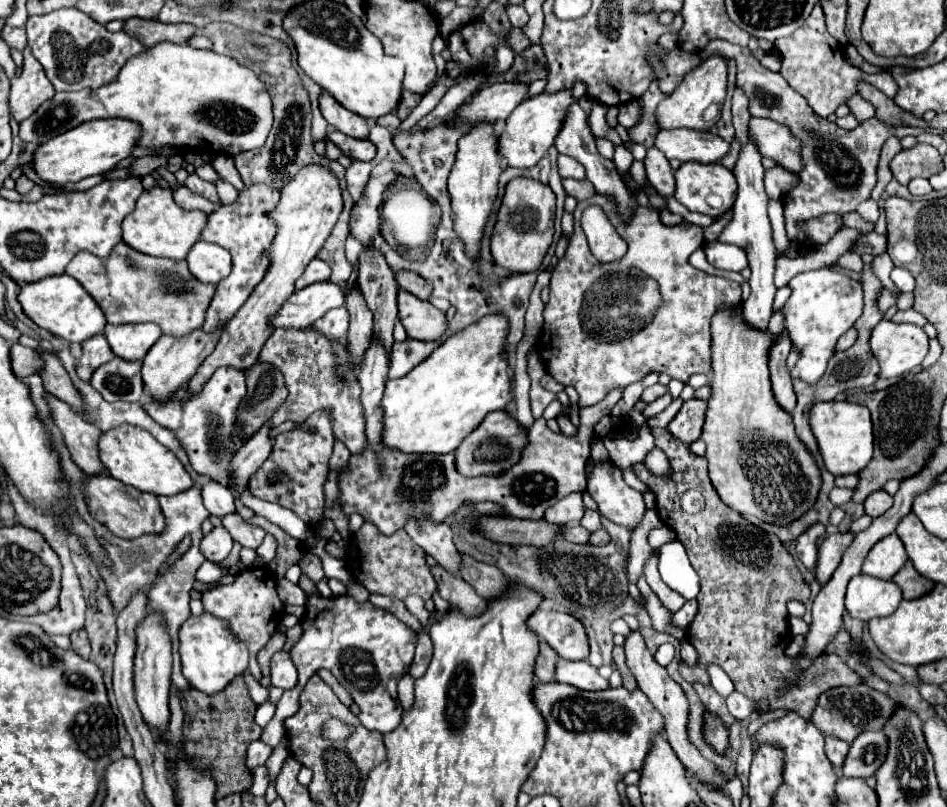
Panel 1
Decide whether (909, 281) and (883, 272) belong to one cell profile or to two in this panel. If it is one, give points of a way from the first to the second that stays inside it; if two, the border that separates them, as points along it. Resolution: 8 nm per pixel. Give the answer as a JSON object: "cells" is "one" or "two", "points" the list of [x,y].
{"cells":"two","points":[[895,267],[892,269],[890,277],[891,280],[897,285],[897,288],[899,288],[899,290],[901,290],[902,293]]}

